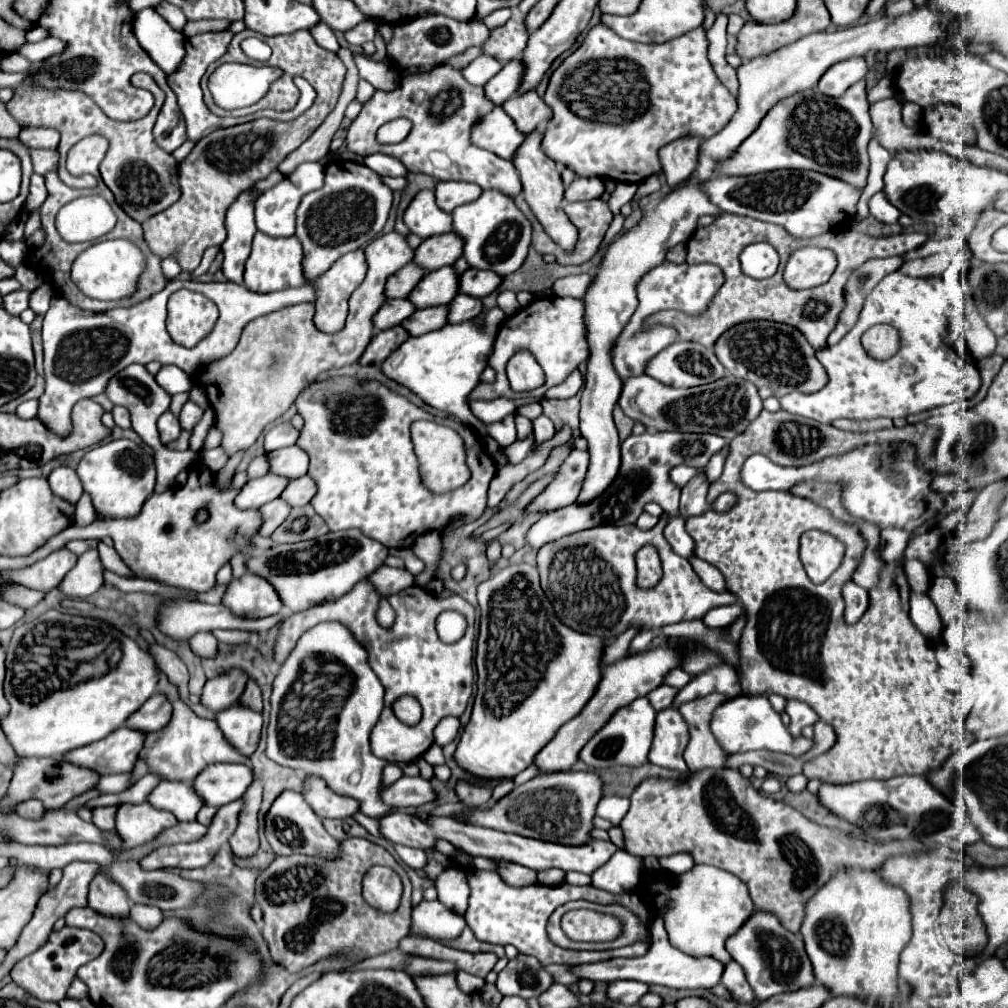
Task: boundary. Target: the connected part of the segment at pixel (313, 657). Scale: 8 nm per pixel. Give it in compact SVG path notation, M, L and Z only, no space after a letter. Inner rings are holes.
M321 623L309 629L299 639L297 647L283 663L273 683L271 721L267 729L267 757L283 767L301 769L307 775L323 779L329 785L329 789L333 789L337 795L345 795L359 801L359 811L363 815L381 819L389 811L393 811L391 805L385 805L381 801L383 789L381 773L385 761L375 757L369 747L369 735L373 725L379 721L381 709L383 709L383 685L367 663L367 651L353 639L347 627L339 623ZM307 661L309 663L313 661L317 671L313 673L305 671Z

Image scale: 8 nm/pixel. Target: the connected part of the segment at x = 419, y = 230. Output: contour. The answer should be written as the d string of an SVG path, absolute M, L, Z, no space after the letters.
M419 191L407 207L403 221L421 239L451 231L451 215L437 207L433 191Z

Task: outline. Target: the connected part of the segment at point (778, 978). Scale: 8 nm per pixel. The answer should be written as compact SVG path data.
M755 909L753 917L749 917L749 921L745 921L745 925L741 925L741 929L733 933L733 937L727 937L725 949L729 949L733 961L743 967L747 981L751 983L759 1001L765 1001L777 993L809 987L815 981L811 961L803 947L803 939L781 927L775 913Z

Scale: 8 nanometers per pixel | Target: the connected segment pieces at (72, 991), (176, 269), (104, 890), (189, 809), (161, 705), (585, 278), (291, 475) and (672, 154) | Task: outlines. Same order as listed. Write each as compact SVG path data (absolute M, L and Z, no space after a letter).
M75 979L71 983L71 986L69 987L67 991L67 996L74 999L83 999L84 997L88 997L88 988L83 983L83 981L79 981L79 979Z
M173 255L163 259L163 273L165 273L165 277L167 277L167 279L173 279L173 277L177 277L181 271L183 271L183 269L179 267L179 263L177 263L177 259L175 259Z
M103 871L93 877L93 881L89 885L87 901L89 901L87 905L93 911L97 911L105 917L107 915L109 917L129 917L131 903L127 899L127 893L113 881L109 881Z
M163 781L149 793L147 801L155 809L171 811L177 821L195 821L199 809L205 805L191 781Z
M155 693L145 705L133 713L133 717L127 719L127 727L141 729L141 731L161 731L171 717L171 705L169 699L165 699L161 693Z
M587 273L583 275L569 275L563 279L557 279L553 285L553 293L559 297L577 297L581 299L585 295L585 289L589 285L591 277Z
M297 445L277 449L273 453L267 453L267 457L271 463L271 473L277 473L287 479L297 479L297 477L305 475L307 467L309 467L307 453Z
M683 137L661 149L661 167L663 167L665 183L669 189L689 179L689 175L695 171L699 145L701 145L701 139Z

